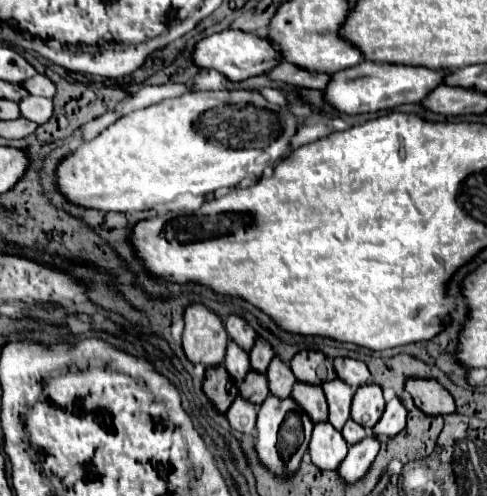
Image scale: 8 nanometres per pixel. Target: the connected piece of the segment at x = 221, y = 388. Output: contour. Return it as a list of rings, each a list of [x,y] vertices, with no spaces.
[[[220,364],[220,366],[206,368],[204,392],[214,402],[216,410],[224,414],[230,408],[230,404],[234,402],[234,398],[236,398],[238,386],[236,386],[234,378],[226,372],[226,368]]]

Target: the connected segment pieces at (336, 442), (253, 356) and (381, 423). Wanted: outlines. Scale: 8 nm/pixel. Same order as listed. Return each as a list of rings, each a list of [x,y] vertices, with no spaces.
[[[328,422],[314,424],[312,440],[310,440],[310,456],[312,462],[320,470],[336,470],[348,452],[348,444],[344,436]]]
[[[256,336],[256,342],[254,342],[252,350],[250,350],[250,366],[252,366],[252,370],[264,374],[270,360],[272,360],[272,356],[274,356],[274,348],[268,344],[268,340],[264,340],[262,336]]]
[[[394,396],[386,404],[386,410],[378,420],[378,424],[372,428],[372,432],[378,436],[396,436],[404,426],[406,426],[406,408],[402,406],[400,398]]]

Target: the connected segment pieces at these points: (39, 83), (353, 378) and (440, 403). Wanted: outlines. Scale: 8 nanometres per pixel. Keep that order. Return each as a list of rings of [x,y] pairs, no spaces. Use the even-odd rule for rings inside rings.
[[[34,76],[22,84],[32,96],[44,96],[44,98],[54,98],[56,96],[56,86],[50,78],[46,76]]]
[[[336,358],[334,368],[336,368],[336,376],[342,380],[348,380],[348,384],[352,388],[358,388],[370,376],[366,364],[360,360],[354,360],[354,358]]]
[[[408,378],[406,392],[410,392],[410,396],[414,398],[414,404],[430,416],[436,416],[436,414],[444,416],[444,414],[450,414],[456,410],[454,398],[438,380]]]

